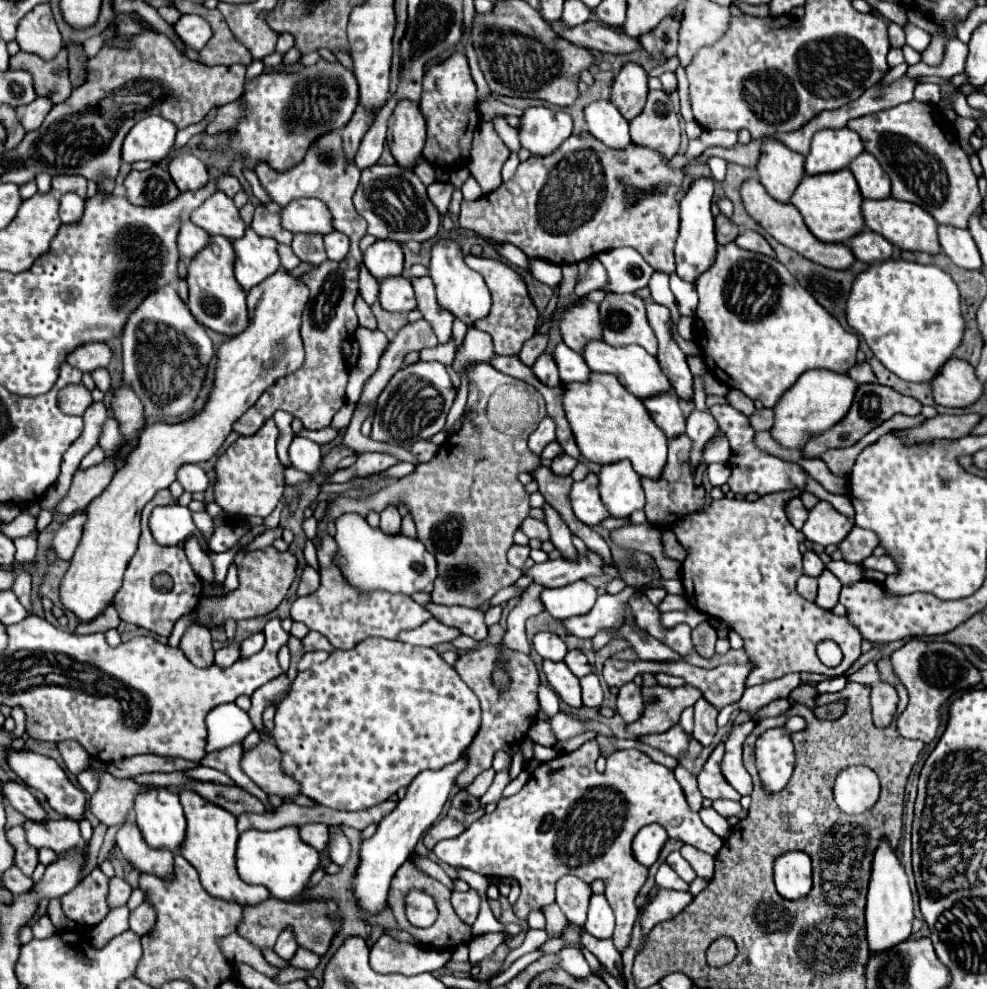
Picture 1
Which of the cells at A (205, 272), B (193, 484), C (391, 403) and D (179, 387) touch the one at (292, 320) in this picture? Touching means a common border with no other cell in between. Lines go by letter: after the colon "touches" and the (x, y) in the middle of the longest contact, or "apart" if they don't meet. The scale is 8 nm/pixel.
A: touches (248, 318)
B: touches (184, 464)
C: apart
D: touches (155, 420)

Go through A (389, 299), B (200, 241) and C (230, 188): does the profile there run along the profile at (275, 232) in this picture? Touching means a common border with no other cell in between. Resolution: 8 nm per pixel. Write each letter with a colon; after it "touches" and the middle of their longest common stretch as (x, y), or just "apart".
A: apart
B: apart
C: apart

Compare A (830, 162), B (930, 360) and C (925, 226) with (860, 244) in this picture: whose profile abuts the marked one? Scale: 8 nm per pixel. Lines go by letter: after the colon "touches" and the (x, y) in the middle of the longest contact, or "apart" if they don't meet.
A: apart
B: touches (880, 262)
C: touches (880, 235)

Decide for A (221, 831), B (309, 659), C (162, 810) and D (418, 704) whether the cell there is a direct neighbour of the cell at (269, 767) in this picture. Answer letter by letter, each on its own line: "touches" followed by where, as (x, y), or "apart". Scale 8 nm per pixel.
A: apart
B: apart
C: apart
D: touches (285, 771)

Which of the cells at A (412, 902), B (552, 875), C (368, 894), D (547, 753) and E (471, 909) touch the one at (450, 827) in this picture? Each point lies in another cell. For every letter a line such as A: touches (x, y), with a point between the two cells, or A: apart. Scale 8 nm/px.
A: apart
B: touches (448, 838)
C: touches (428, 828)
D: apart
E: apart

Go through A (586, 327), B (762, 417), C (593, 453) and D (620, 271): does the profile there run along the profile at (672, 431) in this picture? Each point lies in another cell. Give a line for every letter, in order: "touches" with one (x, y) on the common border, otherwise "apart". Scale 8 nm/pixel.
A: apart
B: apart
C: touches (653, 420)
D: apart

